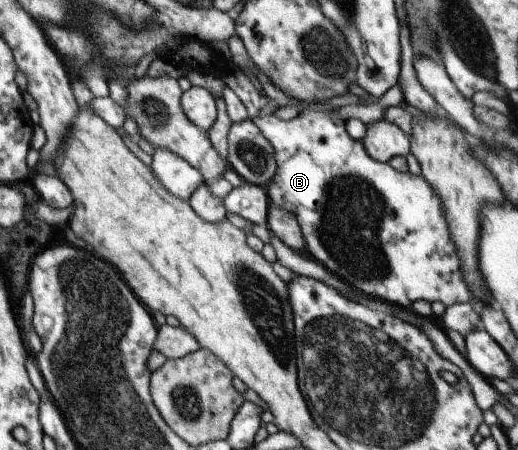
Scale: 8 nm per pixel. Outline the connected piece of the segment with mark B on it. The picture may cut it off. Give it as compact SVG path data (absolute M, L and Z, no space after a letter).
M307 109L292 120L280 120L272 113L268 116L252 118L252 121L261 129L261 134L269 140L273 145L273 150L275 150L276 172L266 189L269 202L273 206L279 206L279 208L287 210L289 214L293 214L297 218L306 242L307 254L311 258L321 263L327 270L330 270L337 278L343 280L346 285L354 288L359 294L365 295L369 299L380 299L407 311L411 310L412 303L417 301L425 301L429 302L429 304L441 302L446 307L459 303L472 305L477 303L477 300L471 294L471 290L469 290L469 286L467 286L467 282L463 280L461 262L459 262L459 256L455 252L455 244L453 244L453 238L451 238L451 232L449 232L449 224L445 220L443 202L433 192L433 188L423 178L423 174L413 176L413 173L409 171L395 170L389 162L383 163L373 160L367 154L362 140L353 139L347 133L345 128L349 119L343 119L337 114L329 114L323 112L323 110Z

